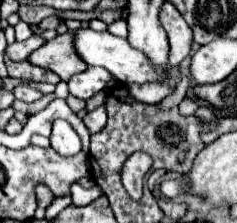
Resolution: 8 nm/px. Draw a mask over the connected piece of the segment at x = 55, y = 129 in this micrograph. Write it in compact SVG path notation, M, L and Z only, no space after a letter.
M56 120L56 124L52 126L50 142L60 156L76 156L80 152L80 138L66 120Z

